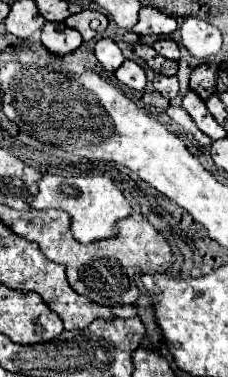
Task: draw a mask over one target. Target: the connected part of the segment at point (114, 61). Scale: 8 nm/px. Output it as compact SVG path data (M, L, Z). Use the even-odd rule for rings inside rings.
M99 39L95 45L95 57L99 59L99 63L103 65L105 71L115 71L125 61L121 49L117 47L117 43L113 39Z

